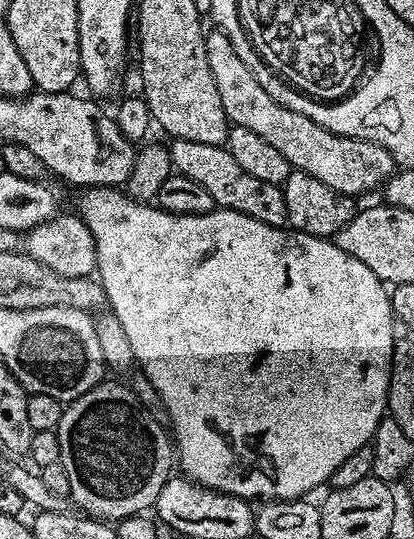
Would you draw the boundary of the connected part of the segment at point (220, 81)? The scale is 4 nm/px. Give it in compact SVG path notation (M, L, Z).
M212 29L205 34L204 48L206 61L210 61L210 73L214 73L214 85L218 85L218 97L222 97L222 109L226 109L229 124L250 129L250 133L258 133L262 141L274 145L286 161L297 171L310 173L310 177L318 177L322 185L330 185L330 189L338 189L338 193L346 193L353 197L361 197L367 191L380 187L393 178L397 163L382 145L365 139L351 139L345 135L335 135L320 127L310 117L302 113L294 113L294 109L280 107L258 81L254 81L254 73L242 65L242 57L234 53L234 45L219 29Z

